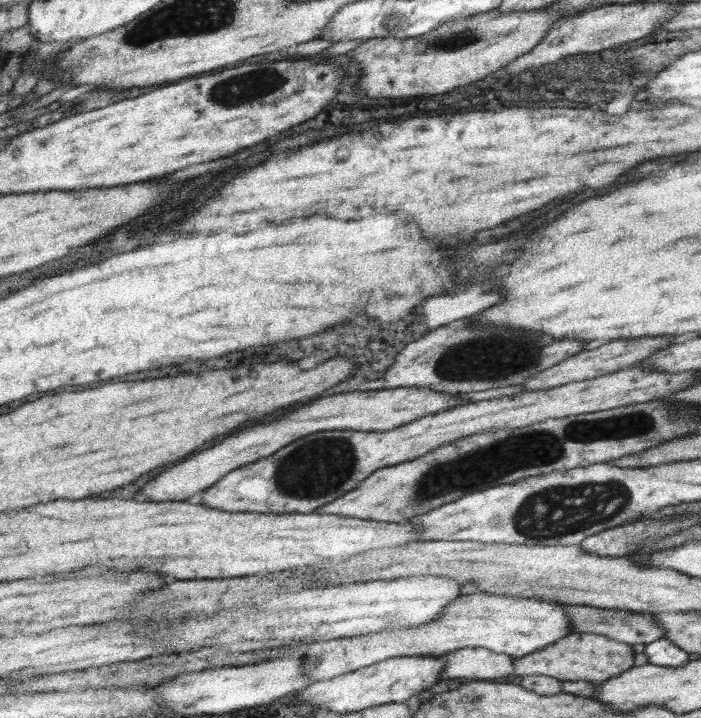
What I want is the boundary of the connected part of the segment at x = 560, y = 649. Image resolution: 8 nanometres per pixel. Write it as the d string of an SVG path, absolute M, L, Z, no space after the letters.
M593 633L570 634L545 647L544 650L536 650L526 656L512 658L515 674L520 677L542 675L560 681L582 679L601 683L633 668L636 655L629 644Z

